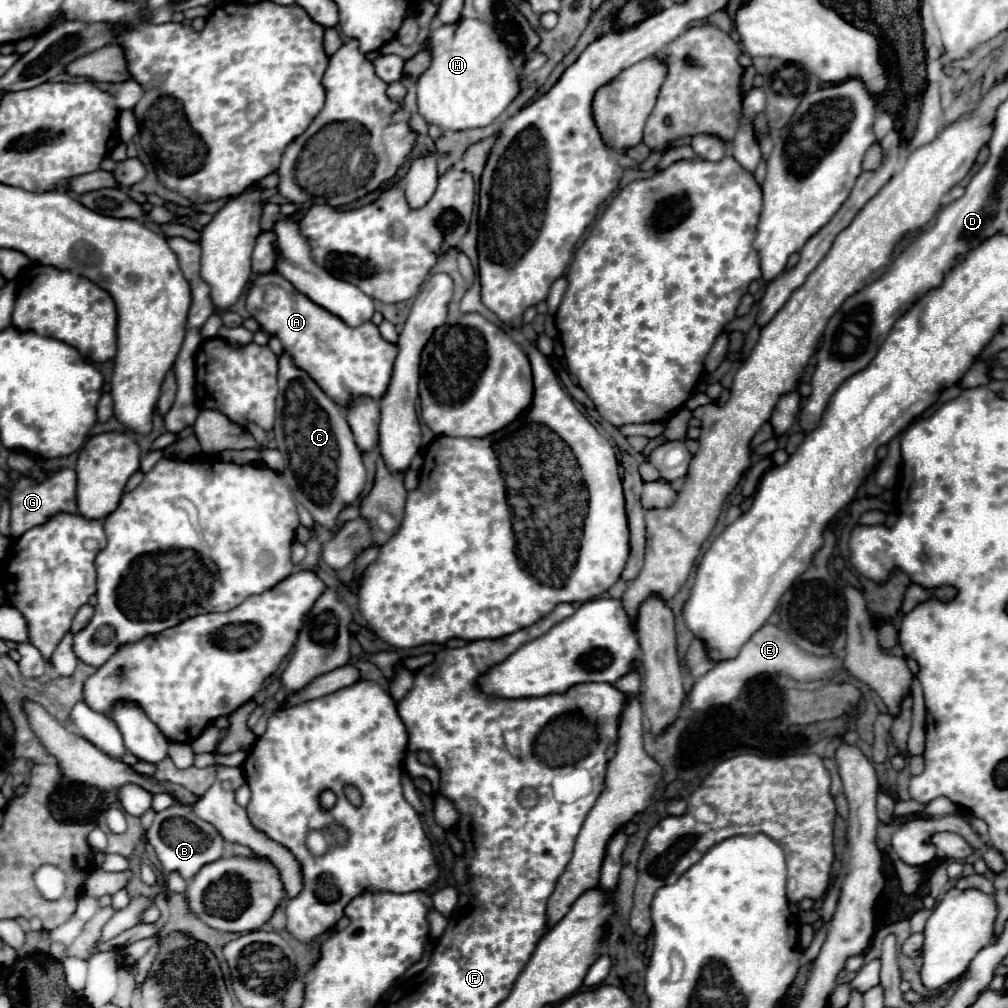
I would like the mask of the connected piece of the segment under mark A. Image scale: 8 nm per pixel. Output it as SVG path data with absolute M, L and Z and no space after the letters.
M278 272L260 274L254 280L246 298L246 308L258 320L262 330L282 342L294 366L310 374L324 394L330 396L342 410L348 410L348 406L360 396L380 400L386 394L398 344L386 342L376 324L344 324L336 314L314 304L306 294L298 292Z

